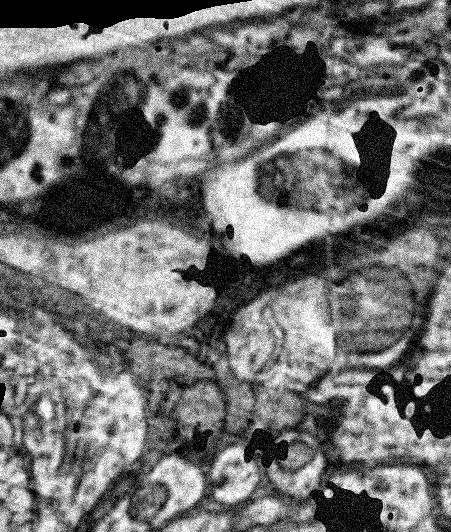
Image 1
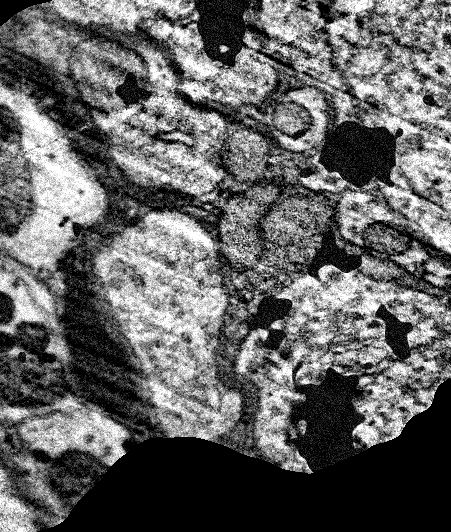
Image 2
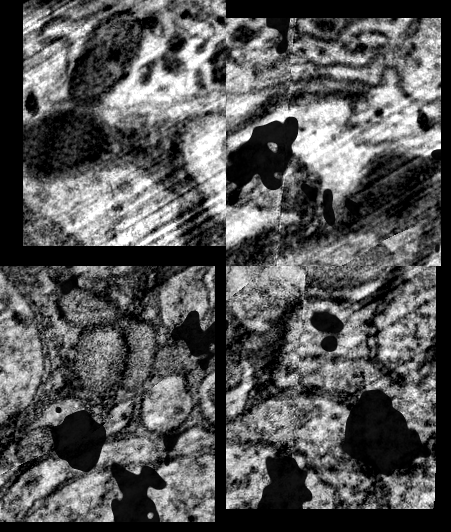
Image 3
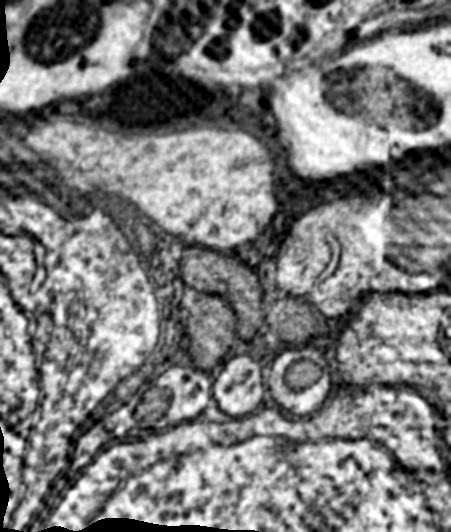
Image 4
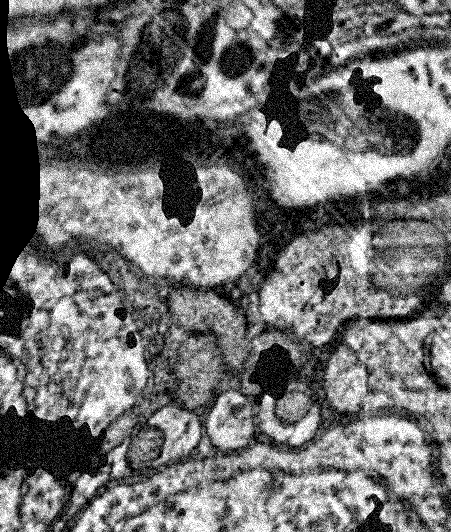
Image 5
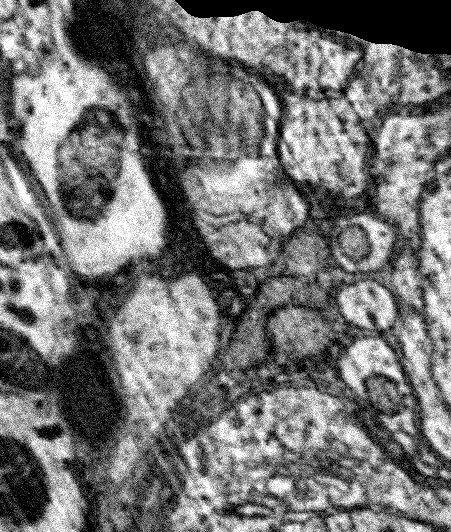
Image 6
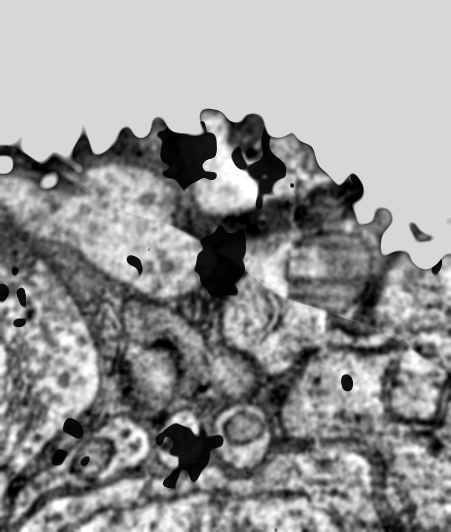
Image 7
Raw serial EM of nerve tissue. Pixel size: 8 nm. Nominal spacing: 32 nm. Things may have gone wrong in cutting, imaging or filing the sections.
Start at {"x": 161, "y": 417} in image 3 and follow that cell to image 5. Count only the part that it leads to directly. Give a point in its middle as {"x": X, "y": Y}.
{"x": 230, "y": 425}

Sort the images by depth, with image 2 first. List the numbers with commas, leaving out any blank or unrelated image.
2, 5, 4, 7, 1, 6, 3

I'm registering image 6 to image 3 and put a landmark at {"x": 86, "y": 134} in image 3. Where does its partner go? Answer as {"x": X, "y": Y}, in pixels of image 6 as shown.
{"x": 81, "y": 375}

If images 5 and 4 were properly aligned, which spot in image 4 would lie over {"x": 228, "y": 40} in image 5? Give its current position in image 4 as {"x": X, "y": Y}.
{"x": 259, "y": 7}

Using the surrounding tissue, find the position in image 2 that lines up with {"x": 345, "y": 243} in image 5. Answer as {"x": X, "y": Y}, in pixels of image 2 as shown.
{"x": 119, "y": 135}

